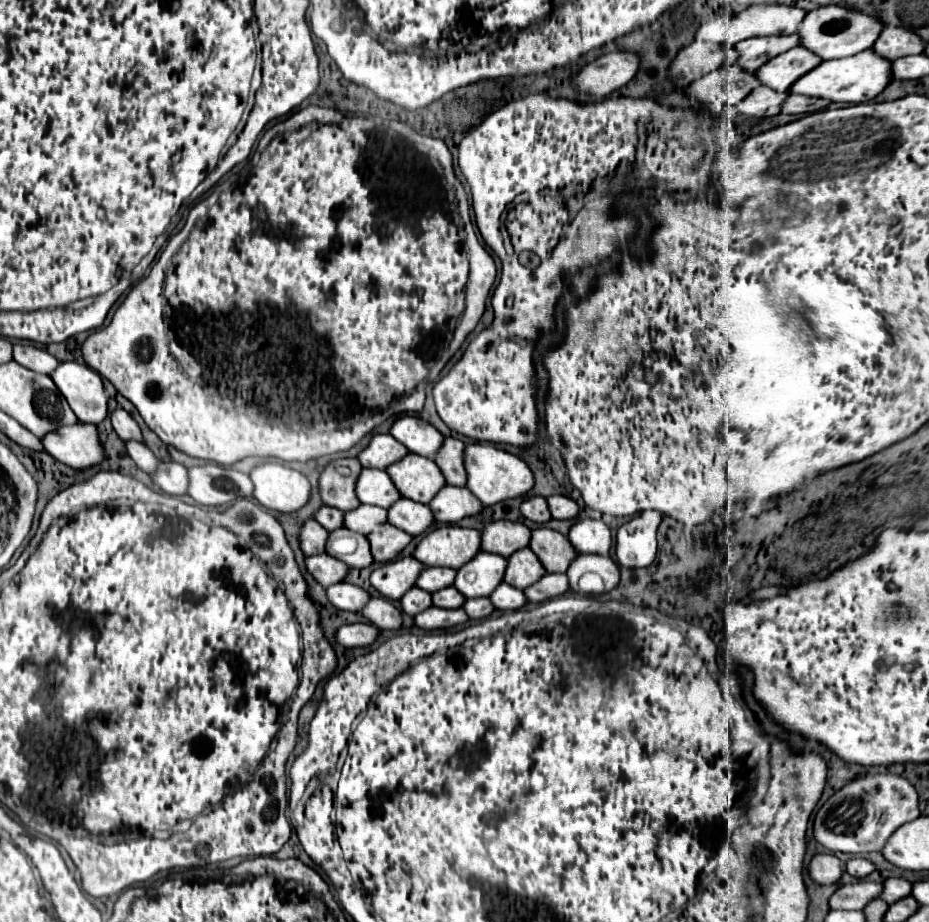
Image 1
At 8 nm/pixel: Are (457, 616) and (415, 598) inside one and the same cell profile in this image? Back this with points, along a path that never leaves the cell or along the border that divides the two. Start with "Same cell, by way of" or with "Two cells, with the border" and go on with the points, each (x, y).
Two cells, with the border (414, 617), (418, 615), (418, 613), (422, 613), (422, 611), (426, 611), (426, 609), (429, 609), (433, 606)

